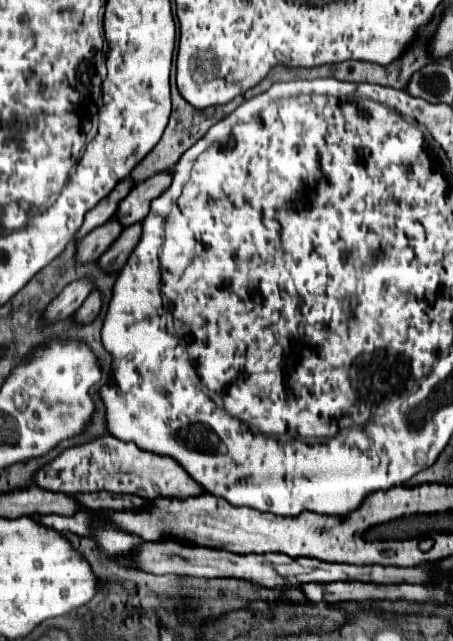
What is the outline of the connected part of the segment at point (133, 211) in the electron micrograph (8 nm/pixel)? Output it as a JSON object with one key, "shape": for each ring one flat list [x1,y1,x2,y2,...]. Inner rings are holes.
{"shape":[[163,171,161,175,155,175,153,179,147,179,145,183,139,183,119,203,119,209,113,215,113,219,117,219,123,227,131,227,135,223,141,223,147,217,147,213,149,213,151,201,155,197,159,197,161,191,167,189,169,183,171,183,169,171]]}

